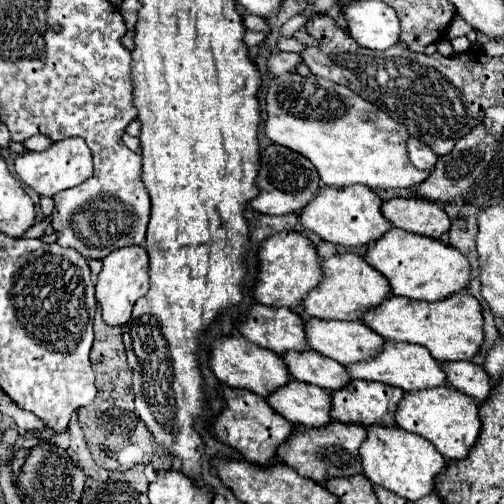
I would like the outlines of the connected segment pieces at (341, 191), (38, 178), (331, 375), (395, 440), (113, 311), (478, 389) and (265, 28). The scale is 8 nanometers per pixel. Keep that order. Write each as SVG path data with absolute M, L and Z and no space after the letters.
M322 186L316 198L304 208L300 214L300 224L306 230L316 232L322 240L334 242L340 246L368 246L374 240L380 240L390 230L390 220L382 214L382 200L366 186L350 186L350 188L330 188Z
M64 138L54 142L44 152L26 152L16 158L16 174L18 178L28 184L40 196L54 196L66 188L82 184L86 178L92 176L92 154L90 148L84 144L82 138Z
M316 350L288 352L282 358L294 380L314 384L314 386L320 386L330 392L342 390L344 386L348 386L352 382L350 374L346 372L346 368L342 364L318 354Z
M370 426L366 428L368 436L366 442L360 448L360 458L364 464L364 476L378 486L388 488L390 492L416 502L436 488L436 478L448 468L448 462L442 454L436 452L434 444L426 442L418 434L406 432L398 426L394 428L382 428L382 426Z
M126 246L110 252L104 258L102 272L96 280L96 300L102 306L102 316L106 324L120 326L126 324L132 316L132 308L138 298L146 296L150 288L150 274L148 274L148 252L144 246Z
M462 360L462 362L444 362L442 370L446 372L448 382L454 388L472 396L474 400L482 402L486 400L486 394L490 394L490 378L482 366Z
M246 14L244 16L246 20L246 28L252 30L252 32L264 32L264 34L272 34L272 26L266 24L266 20L262 20L260 16L254 16L254 14Z

